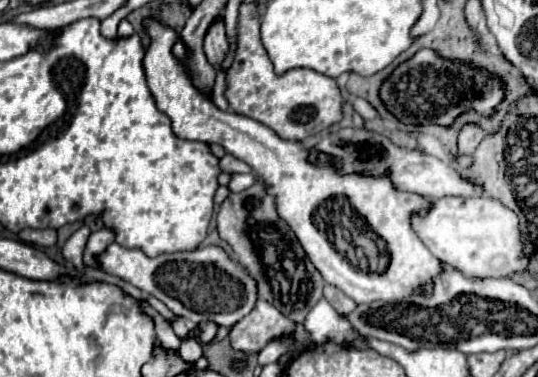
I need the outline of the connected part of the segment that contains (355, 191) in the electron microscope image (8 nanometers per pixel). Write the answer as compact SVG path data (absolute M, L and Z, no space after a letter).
M155 17L143 19L143 27L151 37L151 43L143 57L143 69L147 77L147 85L157 101L157 107L169 115L173 123L173 131L177 137L187 141L201 141L201 143L217 143L225 147L227 153L245 161L259 179L267 185L267 193L277 197L277 211L279 217L287 221L291 231L297 235L299 243L303 245L307 257L323 275L323 279L335 287L339 287L347 297L355 303L373 303L373 301L399 301L405 295L413 293L417 287L427 285L425 293L431 293L431 279L441 273L441 263L433 253L427 251L423 241L413 233L409 225L409 215L415 211L425 211L429 201L421 195L401 193L397 191L389 177L363 177L359 173L353 175L339 175L337 169L331 165L331 159L321 155L319 163L313 165L307 161L307 149L299 141L285 141L273 133L267 125L253 121L249 117L237 115L233 111L221 111L213 105L211 99L201 95L189 81L185 67L173 55L173 45L177 43L177 31L159 23Z

